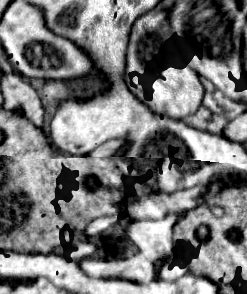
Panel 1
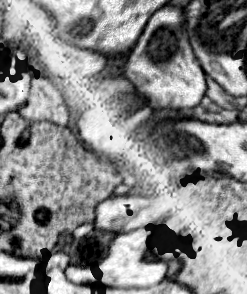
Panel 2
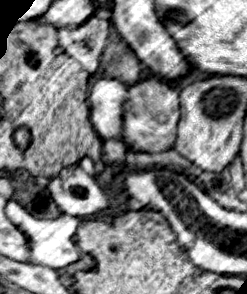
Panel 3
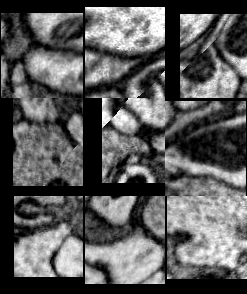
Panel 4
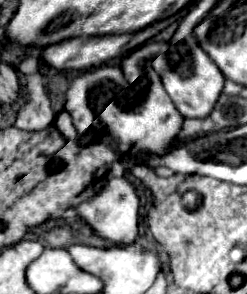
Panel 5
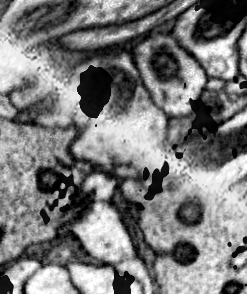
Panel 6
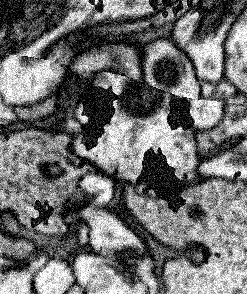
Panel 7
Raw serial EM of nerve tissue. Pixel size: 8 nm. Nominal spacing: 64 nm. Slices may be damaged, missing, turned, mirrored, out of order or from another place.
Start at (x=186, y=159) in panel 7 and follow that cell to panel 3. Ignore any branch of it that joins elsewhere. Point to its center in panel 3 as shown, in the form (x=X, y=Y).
(x=152, y=125)

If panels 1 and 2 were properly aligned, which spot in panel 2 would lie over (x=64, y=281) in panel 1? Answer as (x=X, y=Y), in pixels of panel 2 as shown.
(x=53, y=287)

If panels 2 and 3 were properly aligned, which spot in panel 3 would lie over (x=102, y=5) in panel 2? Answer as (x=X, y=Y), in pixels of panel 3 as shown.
(x=207, y=18)

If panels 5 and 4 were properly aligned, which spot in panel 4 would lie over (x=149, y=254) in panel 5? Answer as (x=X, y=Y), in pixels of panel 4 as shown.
(x=143, y=248)

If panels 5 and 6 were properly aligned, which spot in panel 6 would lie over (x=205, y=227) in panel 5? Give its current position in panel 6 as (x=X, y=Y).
(x=201, y=239)

